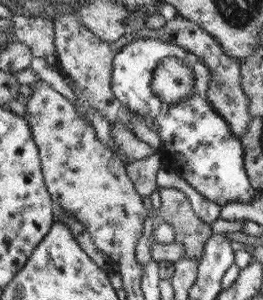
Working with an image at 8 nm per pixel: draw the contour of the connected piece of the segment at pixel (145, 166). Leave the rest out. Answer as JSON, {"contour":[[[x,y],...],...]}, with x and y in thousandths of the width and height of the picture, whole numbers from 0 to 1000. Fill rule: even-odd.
{"contour":[[[601,507],[540,533],[494,537],[494,547],[475,557],[532,657],[563,660],[593,633],[593,573],[612,557],[616,537]]]}

